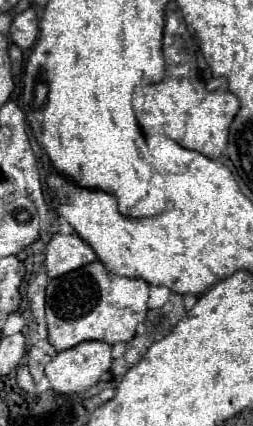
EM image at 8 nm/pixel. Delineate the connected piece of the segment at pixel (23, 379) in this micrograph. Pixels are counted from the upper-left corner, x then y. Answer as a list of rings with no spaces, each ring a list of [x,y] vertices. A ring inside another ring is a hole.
[[[19,366],[19,370],[17,370],[17,384],[25,392],[33,392],[35,390],[35,380],[33,380],[33,376],[31,376],[31,372],[29,372],[27,366]]]

